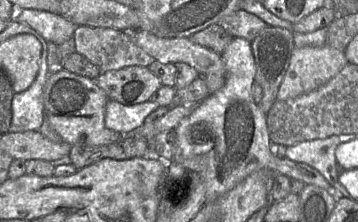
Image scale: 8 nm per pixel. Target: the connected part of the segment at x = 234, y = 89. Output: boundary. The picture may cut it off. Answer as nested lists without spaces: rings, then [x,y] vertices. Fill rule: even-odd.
[[[234,37],[228,47],[221,53],[221,57],[226,69],[224,86],[215,93],[211,93],[202,102],[196,104],[193,112],[189,116],[184,117],[174,130],[175,152],[172,161],[182,163],[183,167],[187,170],[185,177],[189,183],[189,188],[192,183],[193,175],[200,176],[205,185],[206,202],[209,202],[233,189],[251,173],[258,170],[269,170],[284,174],[290,179],[294,178],[305,184],[323,188],[339,199],[342,196],[340,192],[334,188],[317,169],[308,164],[295,162],[287,157],[277,157],[272,154],[267,127],[267,115],[261,110],[259,105],[255,103],[252,97],[256,64],[251,42],[244,38]],[[197,128],[204,129],[206,133],[205,137],[208,137],[207,142],[192,139],[191,131]]]

